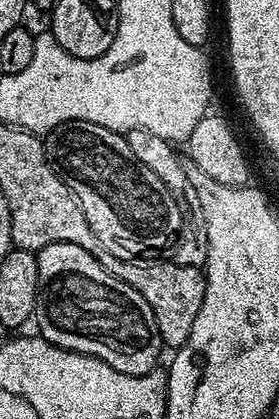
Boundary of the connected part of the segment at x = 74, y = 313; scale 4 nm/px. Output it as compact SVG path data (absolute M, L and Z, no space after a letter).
M51 243L36 255L35 322L40 336L61 349L97 357L127 375L138 377L158 368L163 342L152 307L135 287L111 275L75 243Z

